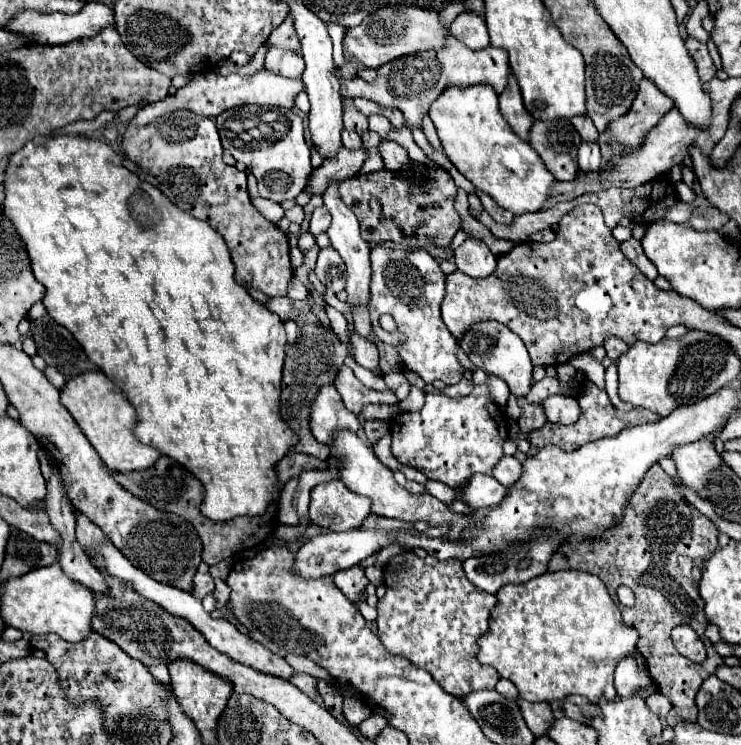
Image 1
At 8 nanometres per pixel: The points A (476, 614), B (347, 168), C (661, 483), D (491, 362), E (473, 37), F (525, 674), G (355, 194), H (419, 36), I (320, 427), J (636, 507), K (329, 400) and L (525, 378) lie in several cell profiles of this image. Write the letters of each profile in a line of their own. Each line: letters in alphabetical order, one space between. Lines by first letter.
A
B
C J
D L
E
F
G
H
I K

